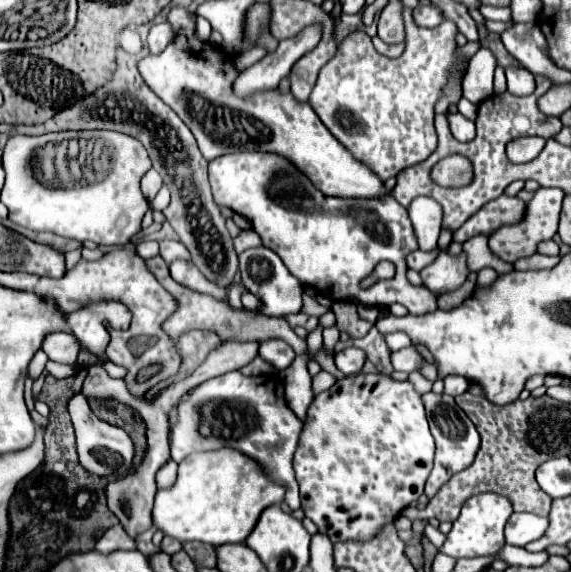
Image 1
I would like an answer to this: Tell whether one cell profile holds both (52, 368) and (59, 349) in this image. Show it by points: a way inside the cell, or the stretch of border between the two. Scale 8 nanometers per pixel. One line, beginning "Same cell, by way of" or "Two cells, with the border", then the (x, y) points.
Two cells, with the border (49, 360), (52, 360), (53, 362), (58, 362), (59, 364), (77, 364)

